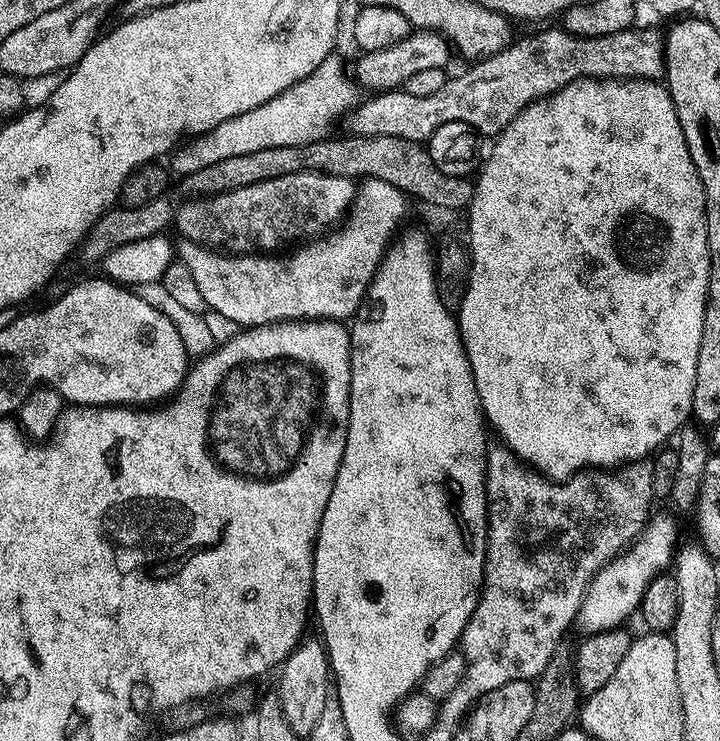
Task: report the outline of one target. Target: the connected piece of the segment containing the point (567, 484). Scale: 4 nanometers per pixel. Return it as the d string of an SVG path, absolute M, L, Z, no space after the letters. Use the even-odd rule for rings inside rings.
M497 446L497 448L489 447L487 449L487 452L486 452L486 475L484 477L484 494L486 497L486 539L484 542L483 579L480 582L480 586L478 589L478 595L476 597L476 609L474 609L472 611L472 616L466 622L466 626L462 630L462 634L460 635L460 639L458 641L459 651L461 651L461 650L464 651L464 660L466 663L468 663L468 665L466 665L464 668L464 677L462 677L461 680L457 682L456 689L454 689L453 692L449 694L448 701L446 701L444 705L443 705L443 703L441 703L439 705L439 708L438 708L439 723L441 720L441 722L444 724L452 724L453 723L452 725L455 725L457 723L457 721L459 721L461 719L461 717L463 717L465 715L465 713L467 713L469 711L469 709L471 709L472 705L475 704L477 700L482 699L484 697L484 695L486 695L487 692L489 692L490 690L498 690L498 686L506 686L506 682L514 682L515 680L527 680L529 682L532 682L532 681L535 681L537 678L543 676L546 669L549 667L549 665L551 665L548 663L551 662L552 655L555 654L556 647L559 646L560 639L562 639L564 636L564 631L567 630L568 626L570 628L573 625L575 616L577 615L577 613L580 612L580 602L581 602L582 598L584 597L584 595L586 594L586 590L588 589L589 582L592 581L594 579L594 577L596 577L596 575L598 574L598 570L600 568L603 568L605 564L608 564L616 556L619 556L620 553L623 552L624 549L627 548L628 545L632 543L632 541L634 539L633 538L634 535L637 535L637 534L643 532L644 526L645 526L645 524L648 523L648 521L650 519L650 513L653 511L654 506L646 506L646 502L634 502L634 504L632 504L632 502L626 502L626 506L624 506L624 504L622 504L622 508L624 508L624 510L622 510L622 512L614 512L614 516L612 516L612 520L610 520L610 516L606 516L606 514L600 514L600 512L598 512L598 510L600 510L600 508L598 508L598 498L596 498L596 496L598 496L598 482L600 482L600 480L590 480L590 478L600 478L600 470L581 470L581 471L569 476L567 480L562 480L562 481L557 482L557 481L548 479L548 477L546 477L546 476L541 476L539 472L525 466L522 463L522 461L520 461L518 459L518 457L515 456L513 454L513 452L511 452L509 450L509 448L505 448L503 446ZM594 526L596 526L596 528L598 528L598 526L602 526L602 532L604 532L604 526L606 526L606 532L608 532L608 534L610 534L610 538L604 538L604 536L602 536L602 538L598 538L598 536L596 536L596 528L594 528ZM616 528L618 528L618 540L614 540L614 538L612 538L612 532L614 532L614 530L616 530Z

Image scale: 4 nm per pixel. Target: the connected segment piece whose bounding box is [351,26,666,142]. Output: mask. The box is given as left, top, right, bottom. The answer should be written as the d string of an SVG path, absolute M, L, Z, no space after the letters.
M561 27L548 28L545 32L536 32L532 37L524 36L514 44L509 43L499 52L485 56L468 66L464 76L445 79L438 94L426 98L412 96L403 90L384 90L373 100L368 100L356 112L352 120L351 131L356 136L393 136L413 142L426 142L438 130L438 126L447 124L465 124L470 126L481 137L495 137L509 122L528 104L540 100L551 92L557 92L573 80L585 78L624 78L632 73L635 77L659 81L665 75L664 50L665 37L656 28L644 28L641 32L629 30L616 32L612 36L571 36Z

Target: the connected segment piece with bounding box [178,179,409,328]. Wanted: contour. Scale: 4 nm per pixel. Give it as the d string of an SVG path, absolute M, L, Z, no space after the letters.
M365 179L357 187L351 209L343 221L344 228L337 227L323 238L305 243L300 246L305 248L298 249L296 256L238 254L216 258L215 253L209 252L201 245L184 242L181 243L180 254L178 250L178 260L188 267L188 272L192 275L192 284L196 287L197 294L204 299L206 306L204 308L222 314L222 318L232 326L260 327L273 322L287 322L293 318L348 322L356 315L360 301L366 295L368 284L372 281L372 276L376 273L376 268L383 260L385 251L393 239L392 231L399 226L400 219L408 208L407 202L409 203L405 193L390 186L390 182Z

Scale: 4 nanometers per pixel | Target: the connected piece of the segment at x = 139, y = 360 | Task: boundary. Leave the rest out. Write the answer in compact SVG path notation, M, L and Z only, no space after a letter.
M101 278L102 280L92 280L89 284L84 282L76 282L71 286L76 289L76 292L68 288L72 296L66 292L61 291L51 302L56 305L53 308L48 304L52 312L47 312L44 307L41 311L44 316L38 316L32 310L32 320L28 320L28 324L17 324L16 328L12 328L12 352L24 352L24 360L28 360L28 372L32 372L38 382L46 382L53 384L55 395L61 401L67 402L72 406L83 406L86 408L103 408L105 406L152 406L157 402L163 401L165 398L171 398L180 390L181 381L183 381L189 367L190 357L188 352L184 349L183 343L176 334L170 334L168 337L156 336L156 320L158 321L158 313L147 305L137 293L132 290L124 289L117 283L113 283L108 278Z

